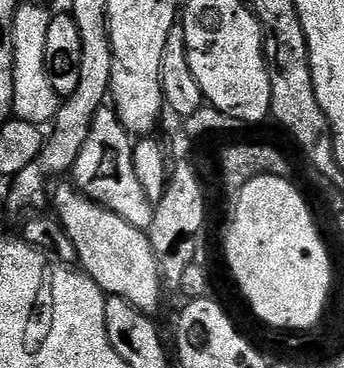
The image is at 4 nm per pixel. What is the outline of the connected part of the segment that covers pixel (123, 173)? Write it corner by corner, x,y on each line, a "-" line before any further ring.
115,108
99,109
94,115
90,135
86,135
86,143
82,143
82,151
70,177
85,197
101,205
103,209
109,209
114,215
126,219
135,229
146,231
152,222
154,203
146,199
146,191
142,191
142,183
138,183
138,175
134,175
133,144
133,138
120,122

